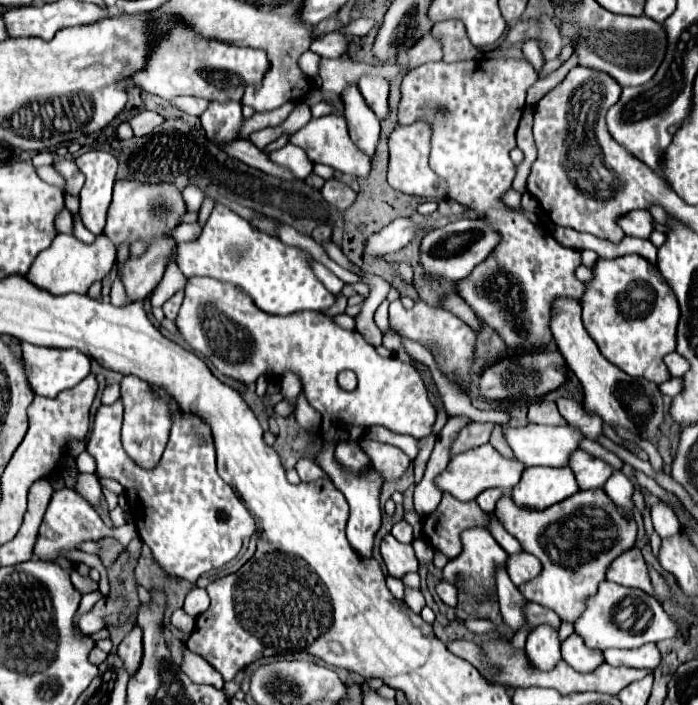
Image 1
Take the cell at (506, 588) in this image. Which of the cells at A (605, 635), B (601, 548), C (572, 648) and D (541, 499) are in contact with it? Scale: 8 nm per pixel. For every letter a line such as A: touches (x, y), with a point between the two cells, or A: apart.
A: apart
B: touches (521, 593)
C: apart
D: apart

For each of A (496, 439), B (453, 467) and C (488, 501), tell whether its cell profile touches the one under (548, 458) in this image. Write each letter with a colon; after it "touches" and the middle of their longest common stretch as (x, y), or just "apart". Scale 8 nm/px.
A: touches (507, 442)
B: touches (519, 462)
C: apart

